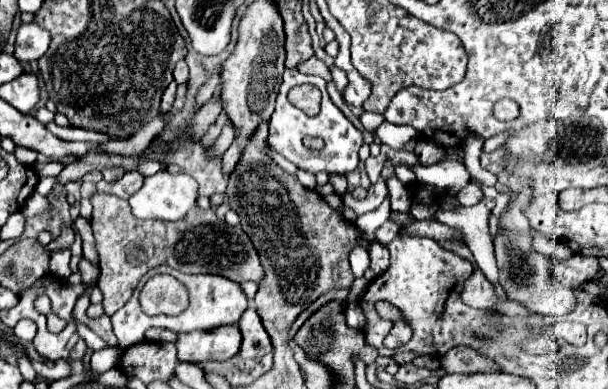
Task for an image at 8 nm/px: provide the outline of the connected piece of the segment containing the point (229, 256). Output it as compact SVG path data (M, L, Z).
M107 193L91 197L93 207L91 228L99 251L99 283L103 293L105 315L121 309L139 279L157 265L169 265L181 273L211 273L227 277L235 283L263 281L261 261L253 243L239 225L229 225L215 215L215 209L193 207L183 221L141 221L133 217L128 201Z

